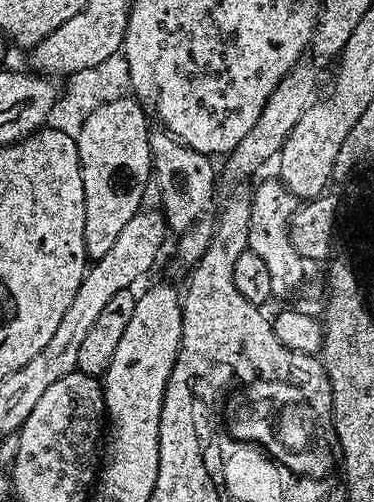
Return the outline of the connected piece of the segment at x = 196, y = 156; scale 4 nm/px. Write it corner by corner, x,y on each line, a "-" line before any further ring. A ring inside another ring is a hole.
163,128
152,129
149,133
149,151
152,154
152,173
159,184
161,211
165,216
166,227
177,234
189,230
200,221
213,198
215,174
210,157
195,152
190,146
183,145

